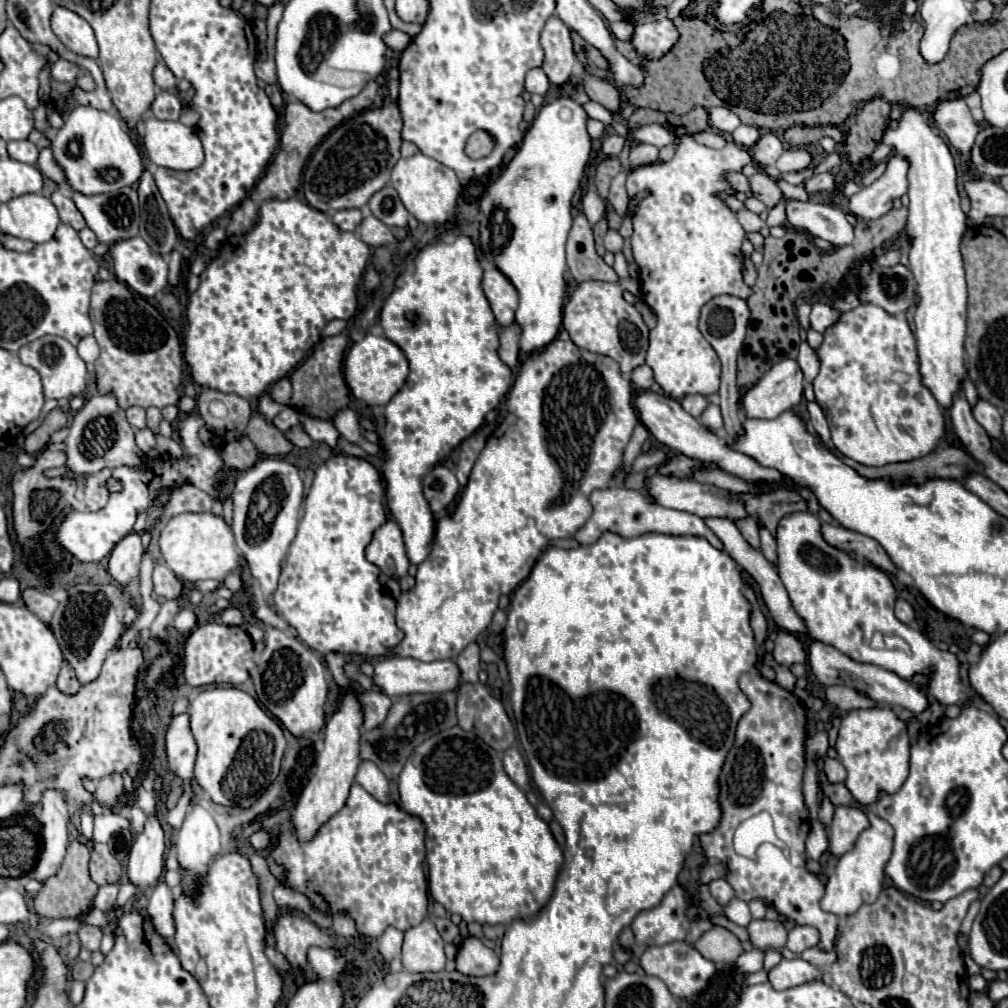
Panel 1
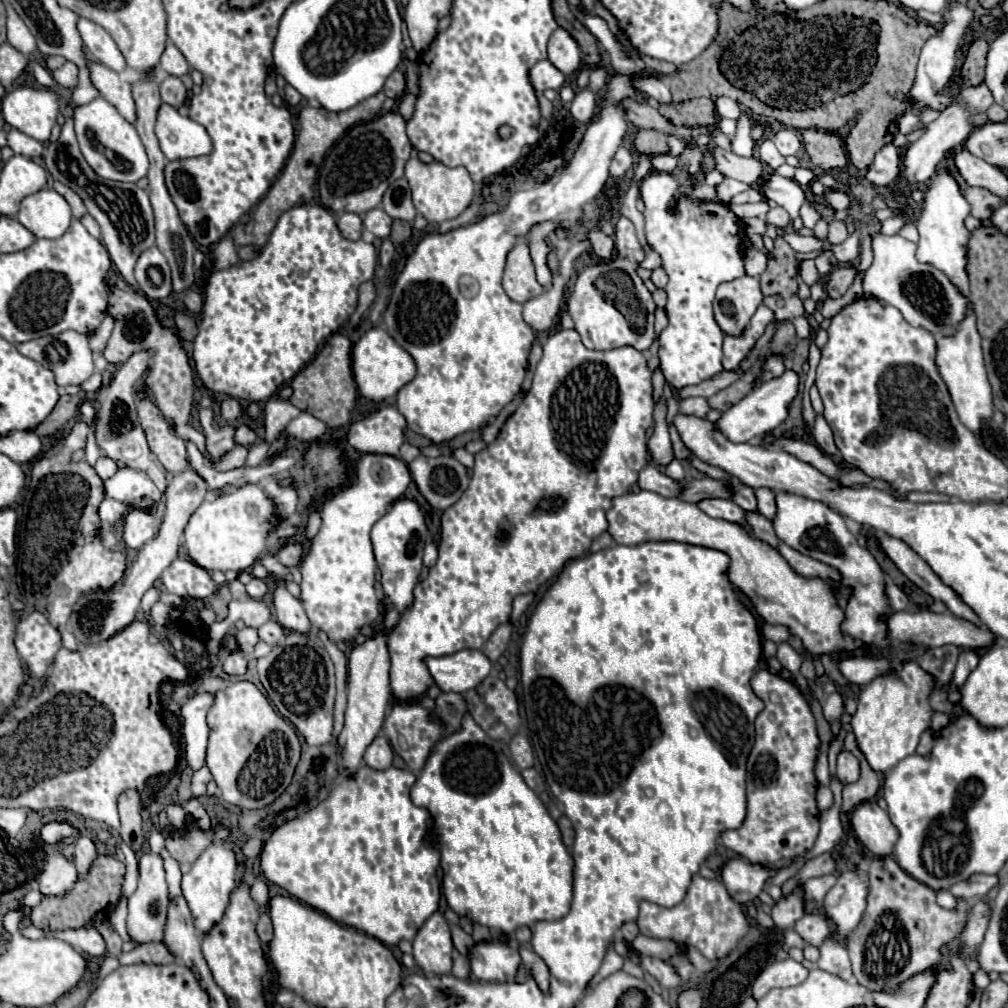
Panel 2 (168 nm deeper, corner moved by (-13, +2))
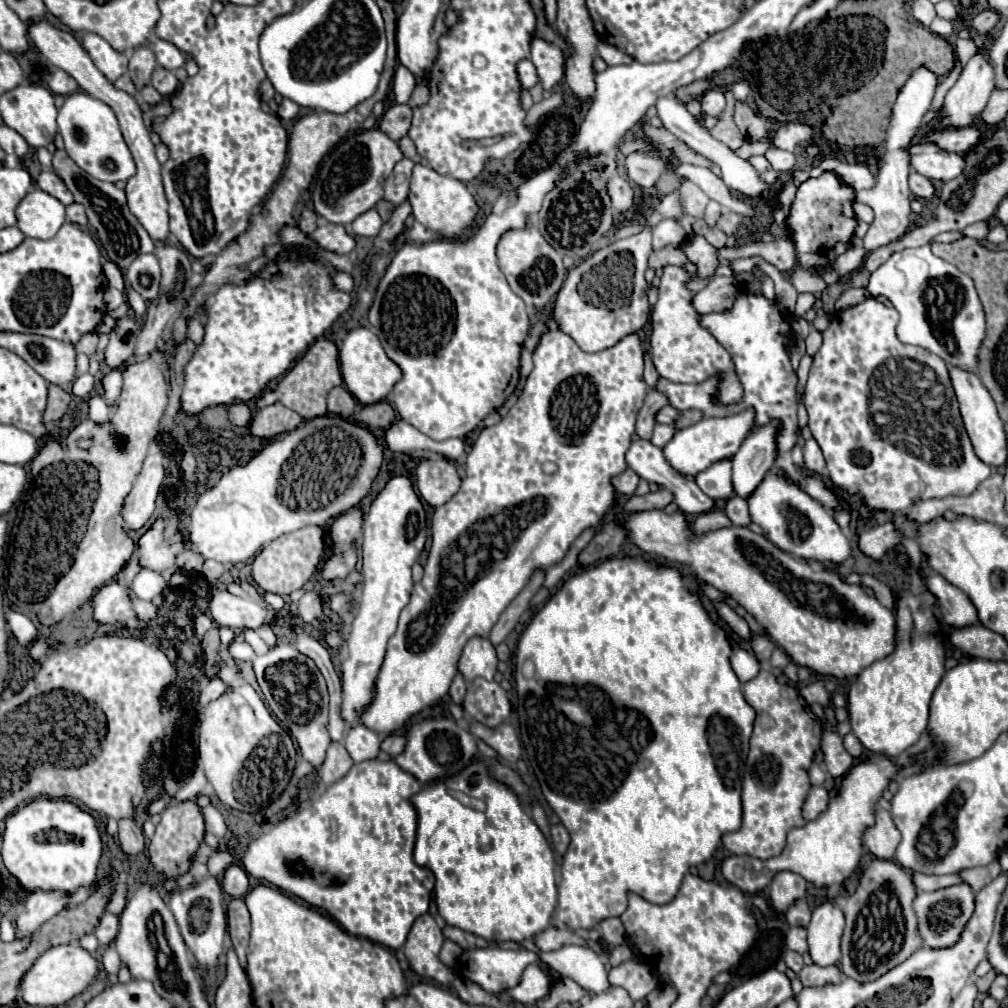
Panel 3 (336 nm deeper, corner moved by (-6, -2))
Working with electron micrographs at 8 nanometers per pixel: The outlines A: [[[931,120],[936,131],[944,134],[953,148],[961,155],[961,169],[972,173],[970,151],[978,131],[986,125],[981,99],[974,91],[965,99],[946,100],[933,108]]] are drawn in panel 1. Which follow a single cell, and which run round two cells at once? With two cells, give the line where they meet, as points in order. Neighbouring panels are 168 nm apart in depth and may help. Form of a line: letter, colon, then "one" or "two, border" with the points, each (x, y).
A: two, border (964, 99), (971, 117), (981, 127)

